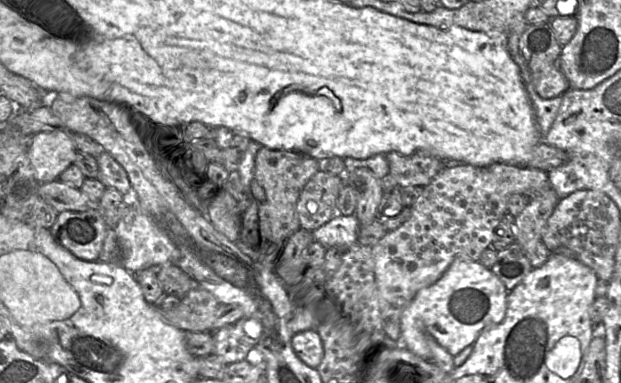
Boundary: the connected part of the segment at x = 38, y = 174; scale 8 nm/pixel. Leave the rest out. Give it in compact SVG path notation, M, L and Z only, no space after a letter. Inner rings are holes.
M68 131L39 132L29 139L27 156L29 158L34 178L39 183L50 183L58 180L61 173L74 163L76 148Z

